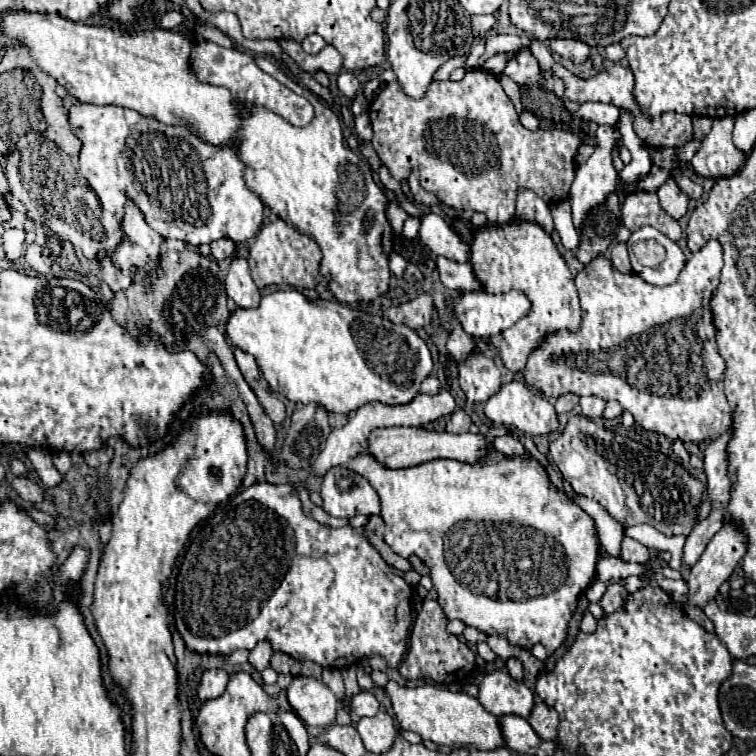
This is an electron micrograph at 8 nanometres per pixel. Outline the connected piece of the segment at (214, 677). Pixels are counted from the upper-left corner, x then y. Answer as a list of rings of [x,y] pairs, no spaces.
[[[209,669],[209,671],[203,673],[201,685],[197,689],[197,695],[199,695],[201,701],[215,699],[225,691],[227,683],[229,683],[229,675],[223,669]]]

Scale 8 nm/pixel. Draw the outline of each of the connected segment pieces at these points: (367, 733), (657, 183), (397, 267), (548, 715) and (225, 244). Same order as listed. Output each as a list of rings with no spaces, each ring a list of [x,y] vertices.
[[[377,713],[375,717],[363,717],[357,721],[355,727],[363,739],[365,749],[375,755],[385,753],[397,737],[397,727],[393,723],[393,717],[387,713]]]
[[[651,169],[649,171],[649,175],[639,183],[639,187],[643,189],[643,191],[657,191],[667,179],[671,177],[671,169]]]
[[[391,253],[389,255],[389,269],[391,269],[393,275],[401,277],[403,271],[405,271],[405,265],[407,265],[407,261],[401,255],[397,255],[397,253]]]
[[[537,703],[531,711],[529,717],[531,727],[543,741],[555,741],[557,739],[557,727],[559,727],[559,717],[557,711],[545,703]]]
[[[217,239],[217,241],[211,243],[211,255],[213,255],[217,261],[231,257],[233,251],[235,251],[235,243],[229,241],[229,239]]]

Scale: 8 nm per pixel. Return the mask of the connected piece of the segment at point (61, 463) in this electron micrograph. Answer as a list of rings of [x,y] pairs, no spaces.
[[[53,453],[51,459],[53,459],[53,465],[57,467],[57,471],[59,471],[61,475],[65,475],[65,473],[71,469],[71,459],[69,459],[67,453]]]

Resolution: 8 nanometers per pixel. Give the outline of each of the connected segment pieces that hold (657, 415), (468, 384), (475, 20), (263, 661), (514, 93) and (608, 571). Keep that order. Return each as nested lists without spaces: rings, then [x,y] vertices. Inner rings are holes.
[[[715,239],[707,241],[697,253],[693,253],[679,279],[665,287],[651,285],[637,273],[617,271],[607,257],[593,259],[575,277],[583,317],[581,331],[553,333],[553,337],[547,337],[541,343],[541,349],[529,355],[523,371],[527,385],[541,389],[549,397],[575,393],[619,401],[623,411],[629,411],[637,425],[661,433],[671,441],[679,439],[683,443],[703,445],[709,439],[719,437],[721,431],[725,433],[731,425],[731,407],[723,391],[725,361],[719,355],[717,327],[711,311],[711,299],[719,285],[721,267],[723,247]]]
[[[473,353],[469,359],[457,365],[459,385],[465,391],[467,399],[473,403],[487,401],[501,387],[501,371],[493,363],[479,353]]]
[[[475,15],[475,17],[471,17],[471,23],[473,23],[473,31],[477,35],[485,35],[489,29],[495,27],[495,17],[493,15]]]
[[[265,641],[265,643],[257,645],[257,649],[253,649],[253,651],[249,653],[249,663],[251,663],[257,671],[263,671],[265,667],[269,667],[271,653],[273,653],[273,651],[269,649],[269,643]]]
[[[501,75],[501,77],[499,77],[499,81],[501,81],[501,87],[505,89],[507,97],[513,101],[513,105],[515,105],[517,113],[521,113],[521,111],[523,111],[523,107],[521,107],[521,99],[519,99],[519,85],[517,85],[515,81],[511,81],[509,77],[505,77],[505,75]]]
[[[603,547],[599,549],[599,561],[597,561],[597,579],[609,581],[609,579],[625,579],[629,575],[643,575],[643,567],[639,563],[625,563],[619,557],[609,555]]]

